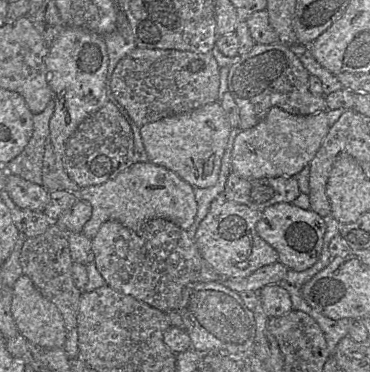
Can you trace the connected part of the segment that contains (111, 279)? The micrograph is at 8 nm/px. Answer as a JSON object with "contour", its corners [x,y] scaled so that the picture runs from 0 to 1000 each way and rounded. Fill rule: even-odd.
{"contour":[[[438,586],[397,594],[376,618],[292,591],[246,645],[259,718],[289,766],[443,841],[478,836],[492,782],[514,761],[586,755],[643,788],[662,780],[700,785],[724,763],[751,763],[781,728],[749,702],[657,747],[603,745],[549,696],[505,618]]]}

